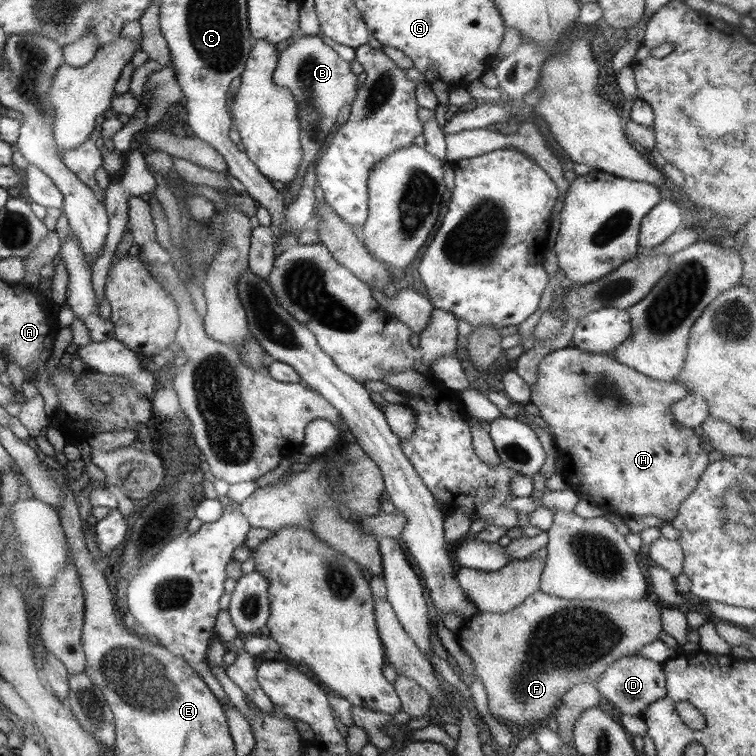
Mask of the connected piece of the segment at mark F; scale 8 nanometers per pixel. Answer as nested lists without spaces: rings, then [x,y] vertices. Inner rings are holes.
[[[537,590],[507,612],[477,612],[462,622],[456,640],[469,656],[474,675],[485,687],[487,708],[495,718],[519,726],[545,723],[561,696],[581,681],[593,681],[619,657],[632,656],[648,642],[658,640],[662,632],[659,607],[646,599],[605,602],[603,600],[568,601]]]

